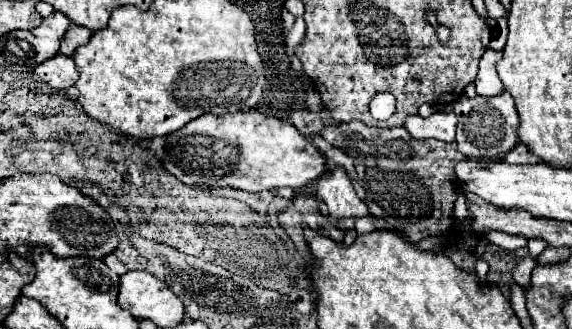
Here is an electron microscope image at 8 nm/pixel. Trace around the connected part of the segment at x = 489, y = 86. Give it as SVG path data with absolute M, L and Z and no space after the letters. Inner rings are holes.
M487 49L487 51L481 55L479 75L477 75L477 79L475 79L477 95L495 97L495 95L501 95L501 93L505 91L499 75L497 75L497 69L495 69L495 63L497 63L497 61L501 61L501 53L499 53L499 51Z

